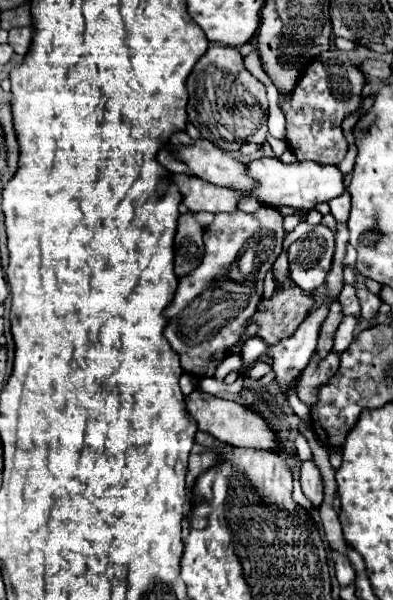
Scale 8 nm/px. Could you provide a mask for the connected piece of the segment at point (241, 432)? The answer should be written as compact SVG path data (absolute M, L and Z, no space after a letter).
M194 389L190 395L186 395L186 409L196 419L198 429L214 435L218 441L226 441L242 447L256 447L256 449L274 449L274 445L278 445L274 433L264 425L262 417L258 417L254 411L246 409L236 401L226 401L226 399L208 395L200 389Z

